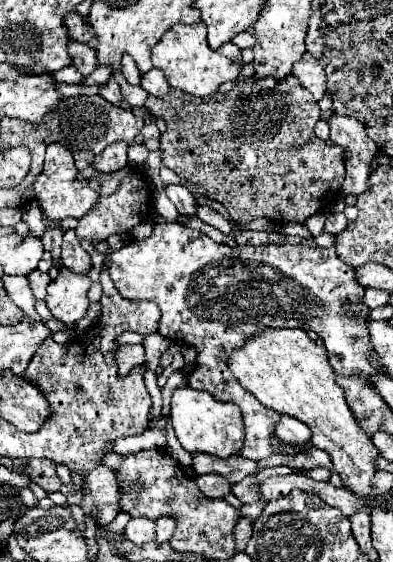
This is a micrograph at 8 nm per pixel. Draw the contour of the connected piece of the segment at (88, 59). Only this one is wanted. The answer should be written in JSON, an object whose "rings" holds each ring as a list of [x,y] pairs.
{"rings":[[[69,42],[69,56],[73,58],[73,66],[83,74],[91,74],[97,68],[97,54],[91,46],[81,42]]]}

